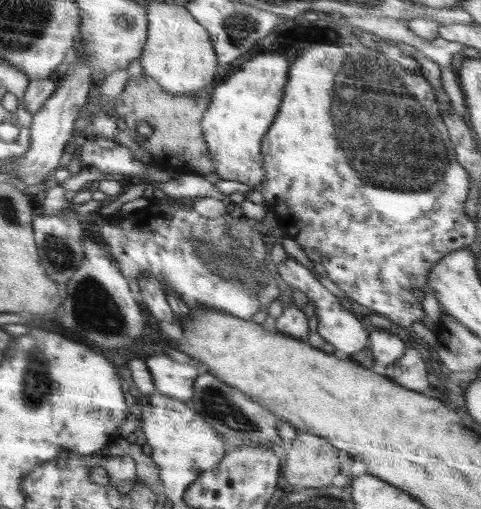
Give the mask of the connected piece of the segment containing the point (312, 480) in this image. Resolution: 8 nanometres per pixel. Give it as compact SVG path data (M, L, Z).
M300 433L303 435L295 437L291 453L285 456L284 477L288 488L303 490L331 486L333 477L341 472L337 459L339 451L313 433Z

